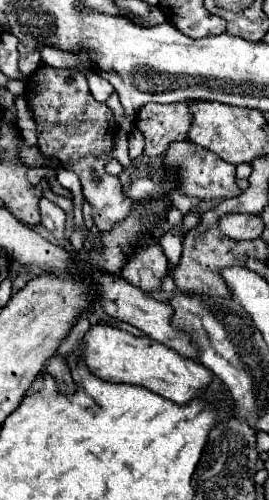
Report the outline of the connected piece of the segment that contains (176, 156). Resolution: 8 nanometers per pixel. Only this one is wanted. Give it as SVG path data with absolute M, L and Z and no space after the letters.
M182 141L182 143L172 143L170 149L166 151L166 165L174 169L180 189L188 197L198 197L198 199L230 199L238 197L242 191L236 185L236 167L218 159L216 153L202 149L200 145L194 145L192 141Z

